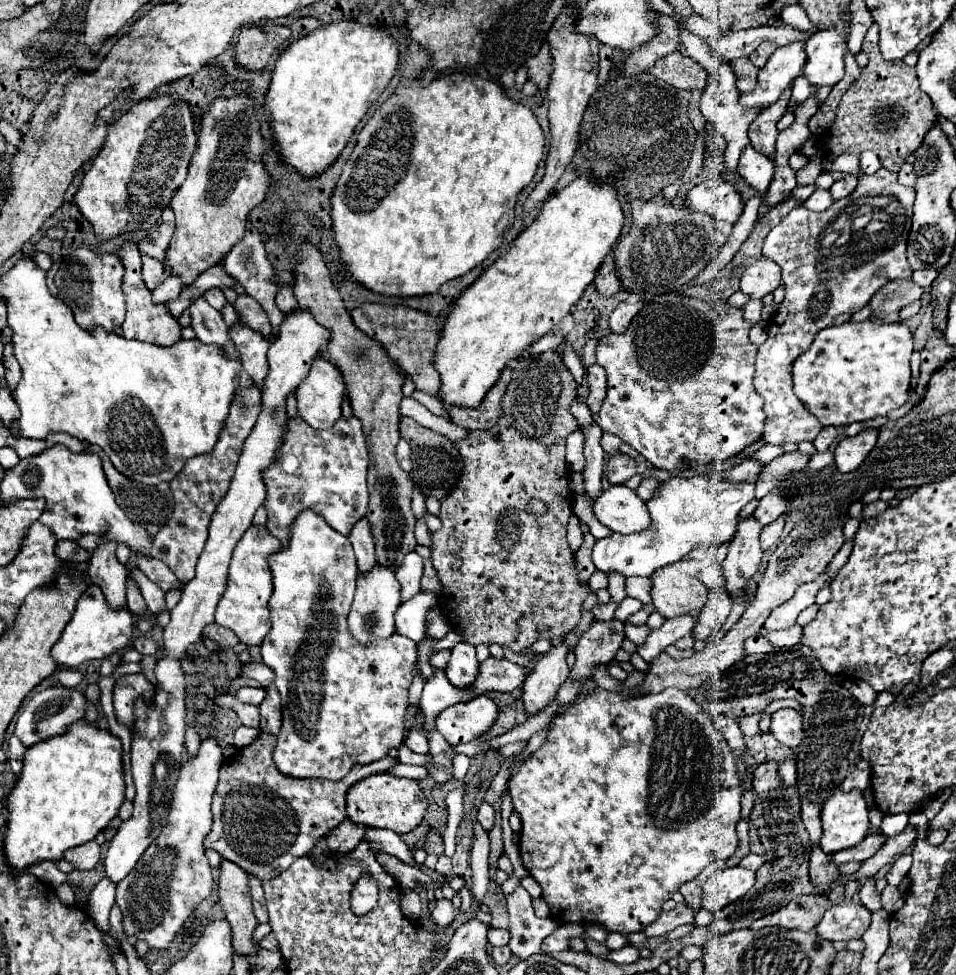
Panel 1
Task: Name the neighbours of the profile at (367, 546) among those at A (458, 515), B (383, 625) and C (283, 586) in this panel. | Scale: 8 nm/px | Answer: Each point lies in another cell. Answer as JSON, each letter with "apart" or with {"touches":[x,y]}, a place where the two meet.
{"A":"apart","B":{"touches":[369,570]},"C":{"touches":[354,555]}}

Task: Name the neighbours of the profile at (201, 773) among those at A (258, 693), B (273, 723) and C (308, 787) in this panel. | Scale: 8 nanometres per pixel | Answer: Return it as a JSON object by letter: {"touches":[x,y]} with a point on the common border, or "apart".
{"A":"apart","B":"apart","C":{"touches":[211,803]}}

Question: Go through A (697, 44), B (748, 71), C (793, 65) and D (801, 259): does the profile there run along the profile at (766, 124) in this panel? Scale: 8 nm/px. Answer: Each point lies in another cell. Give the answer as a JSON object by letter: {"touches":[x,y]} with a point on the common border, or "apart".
{"A":{"touches":[749,126]},"B":"apart","C":{"touches":[775,102]},"D":"apart"}

